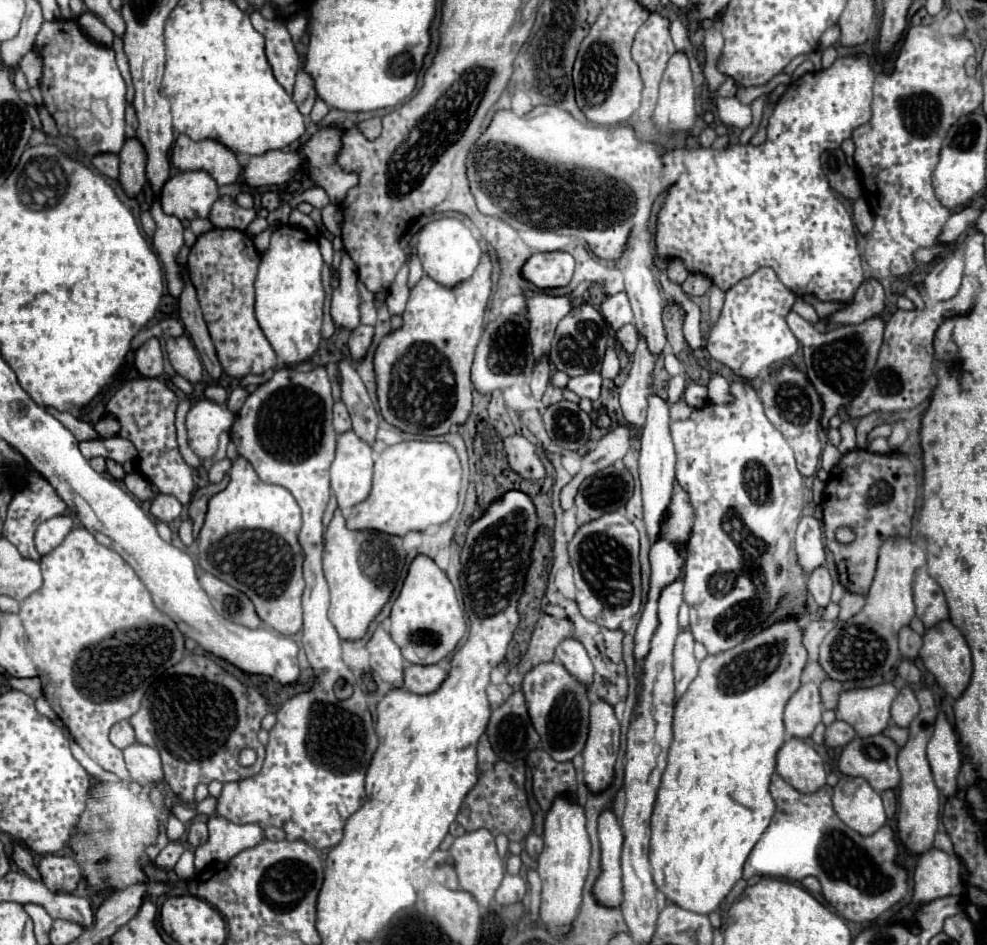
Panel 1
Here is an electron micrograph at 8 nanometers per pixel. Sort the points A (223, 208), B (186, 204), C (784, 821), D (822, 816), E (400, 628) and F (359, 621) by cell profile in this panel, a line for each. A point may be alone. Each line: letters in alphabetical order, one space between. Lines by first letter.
A
B
C D
E
F

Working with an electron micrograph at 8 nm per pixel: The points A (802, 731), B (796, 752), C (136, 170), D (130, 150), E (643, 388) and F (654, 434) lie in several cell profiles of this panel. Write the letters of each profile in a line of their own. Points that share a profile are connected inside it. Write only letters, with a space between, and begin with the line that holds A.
A
B
C D
E
F

